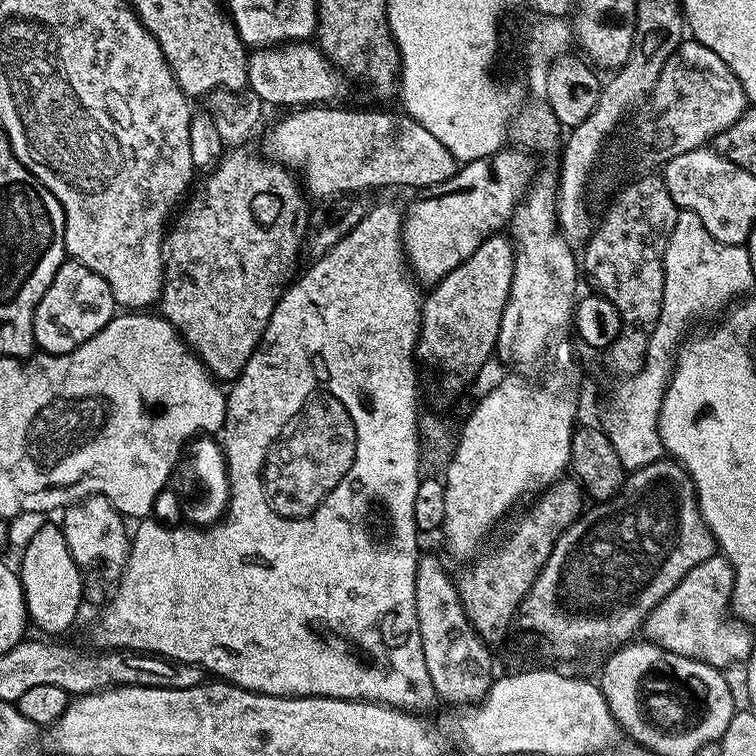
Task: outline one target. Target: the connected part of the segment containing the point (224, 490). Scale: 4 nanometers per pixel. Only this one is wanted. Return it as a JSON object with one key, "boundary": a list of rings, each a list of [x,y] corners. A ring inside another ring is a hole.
{"boundary":[[[210,436],[193,437],[176,451],[175,460],[168,472],[173,477],[173,490],[187,523],[197,527],[207,527],[223,519],[231,501],[229,494],[228,468],[223,447]]]}

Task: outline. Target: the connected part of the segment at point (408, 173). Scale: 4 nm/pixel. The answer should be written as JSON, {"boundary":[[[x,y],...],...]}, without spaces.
{"boundary":[[[305,106],[284,116],[268,132],[263,151],[273,161],[283,162],[302,175],[303,187],[316,199],[328,200],[349,194],[368,194],[371,188],[392,188],[401,184],[404,188],[427,190],[435,184],[449,180],[458,170],[458,161],[414,118],[396,112],[355,112],[344,106]]]}

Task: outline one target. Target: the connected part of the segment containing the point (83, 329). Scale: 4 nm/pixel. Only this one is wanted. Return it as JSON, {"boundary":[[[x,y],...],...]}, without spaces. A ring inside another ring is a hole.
{"boundary":[[[68,258],[61,264],[58,274],[54,274],[54,282],[46,286],[46,294],[38,302],[34,310],[32,333],[36,339],[35,347],[41,353],[50,356],[61,356],[94,338],[102,326],[106,326],[117,315],[118,305],[114,294],[110,294],[110,286],[78,261]]]}

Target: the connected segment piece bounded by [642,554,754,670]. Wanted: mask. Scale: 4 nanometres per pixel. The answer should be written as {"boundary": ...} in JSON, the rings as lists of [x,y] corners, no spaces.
{"boundary":[[[723,554],[712,556],[706,562],[698,562],[644,620],[642,636],[647,643],[670,650],[691,660],[701,660],[721,670],[731,664],[743,665],[754,649],[753,629],[739,618],[730,618],[732,587],[734,586],[732,564]]]}

